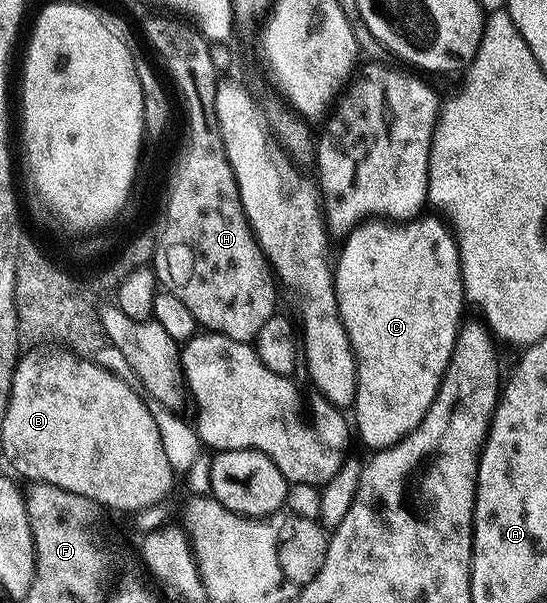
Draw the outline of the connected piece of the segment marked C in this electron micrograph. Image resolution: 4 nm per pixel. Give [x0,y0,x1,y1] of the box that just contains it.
[334,217,466,452]

